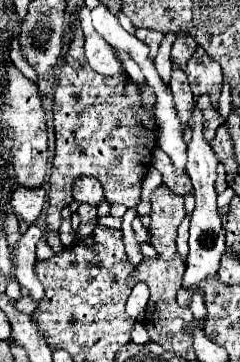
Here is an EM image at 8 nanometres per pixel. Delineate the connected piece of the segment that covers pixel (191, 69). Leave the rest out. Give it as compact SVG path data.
M203 47L195 49L195 53L191 55L191 59L187 61L185 73L189 77L191 91L195 95L207 93L211 97L211 103L217 105L219 93L221 93L221 83L223 83L223 73L221 73L219 63L205 55Z

